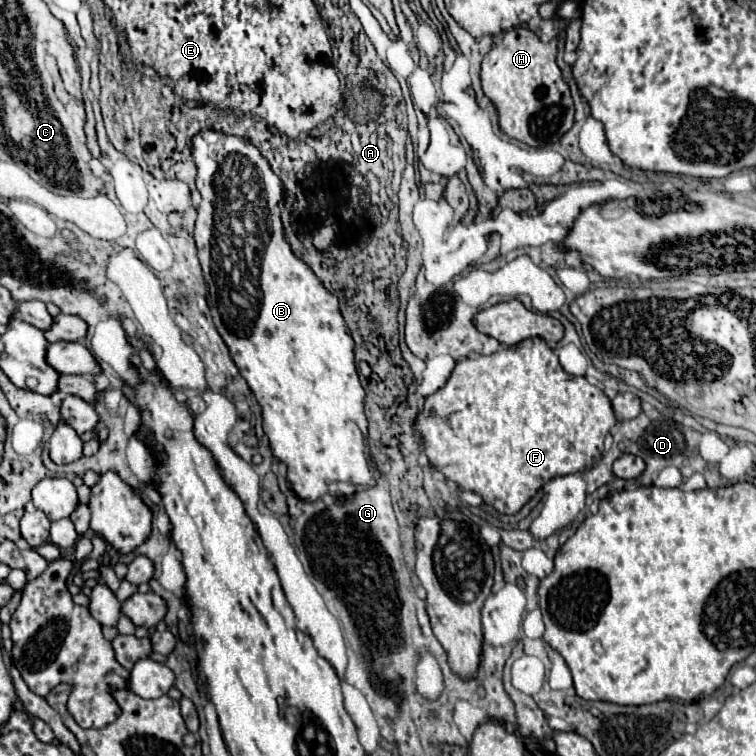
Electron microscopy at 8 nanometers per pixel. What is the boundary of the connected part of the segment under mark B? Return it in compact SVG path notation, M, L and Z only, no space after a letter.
M201 130L191 140L191 156L197 166L197 192L201 194L201 202L197 206L197 222L195 222L195 244L199 250L199 262L203 268L203 276L207 282L207 302L211 308L213 322L217 326L217 332L225 340L233 362L237 364L241 376L249 384L253 396L261 404L263 410L263 430L269 438L273 454L287 464L287 480L293 488L293 492L303 500L317 500L325 494L325 488L333 496L345 496L353 494L357 488L371 488L375 484L375 472L369 464L367 452L368 420L363 412L363 398L365 390L359 382L355 362L353 362L353 338L349 336L349 328L339 312L337 298L317 280L313 270L293 254L289 242L285 240L285 230L281 222L281 202L283 202L283 184L279 176L271 170L267 158L243 136L231 136L219 130Z

